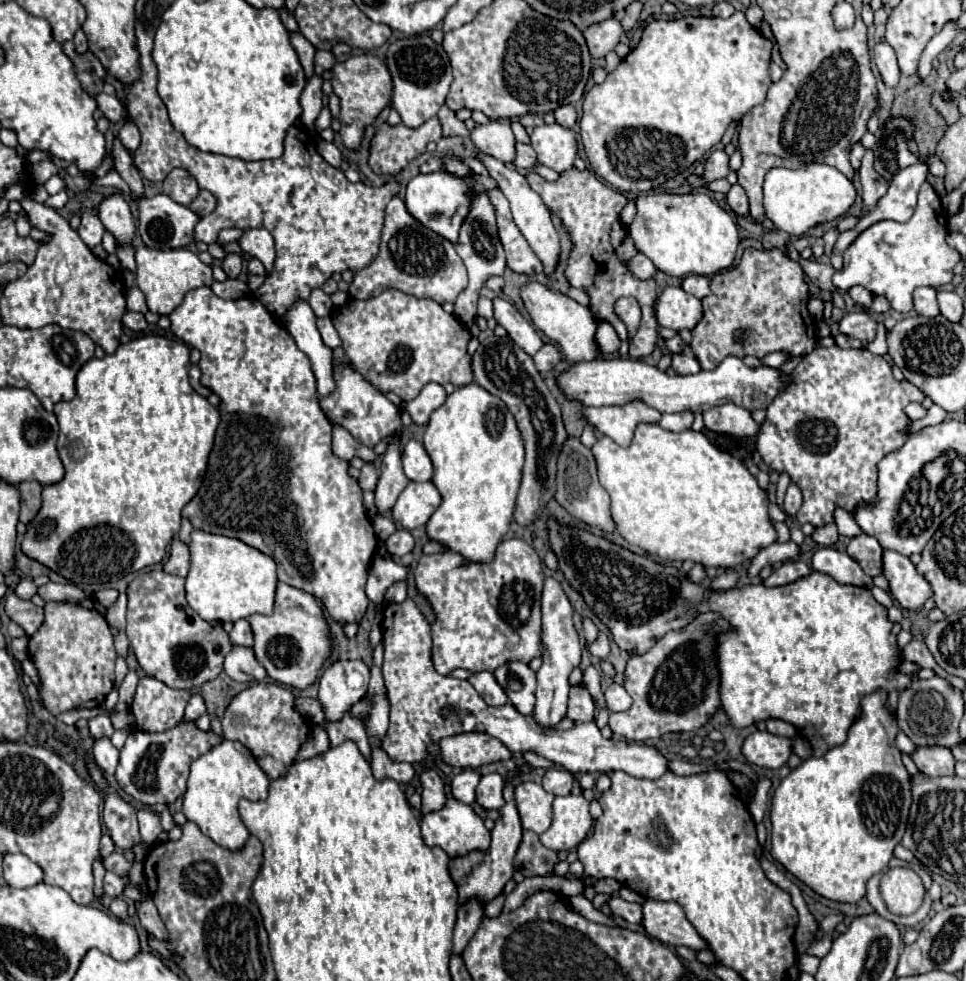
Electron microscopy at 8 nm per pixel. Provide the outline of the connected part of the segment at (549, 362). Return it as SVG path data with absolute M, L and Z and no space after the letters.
M547 343L539 349L539 353L535 353L533 361L541 373L547 373L547 371L553 371L553 367L561 361L561 355L553 343Z

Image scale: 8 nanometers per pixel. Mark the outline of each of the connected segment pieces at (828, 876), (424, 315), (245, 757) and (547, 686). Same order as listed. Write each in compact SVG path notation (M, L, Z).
M877 691L861 701L861 715L851 725L843 745L823 757L809 757L793 769L775 789L771 801L771 855L815 893L841 903L857 903L865 895L865 883L887 867L893 849L901 843L911 807L911 777L895 747L897 723L885 707L887 693Z
M387 289L367 301L351 299L343 307L337 307L331 319L343 341L343 349L351 367L357 369L381 393L393 391L401 399L409 401L411 397L417 397L419 389L423 389L427 383L453 383L455 387L461 387L473 381L471 355L467 353L467 343L471 339L469 329L455 315L445 313L437 301L419 299L399 289Z
M223 741L209 753L191 763L191 775L187 781L187 793L183 797L183 813L189 821L195 821L207 837L211 837L223 849L239 851L249 839L247 827L241 823L237 803L241 797L265 801L269 795L269 777L257 765L255 757L239 741Z
M547 575L544 579L541 613L543 613L543 637L541 637L543 665L537 671L537 701L533 709L533 719L543 729L555 729L561 723L561 719L567 715L567 699L569 699L569 687L571 687L567 677L581 663L581 645L571 621L571 615L573 615L571 603L561 583L553 575Z

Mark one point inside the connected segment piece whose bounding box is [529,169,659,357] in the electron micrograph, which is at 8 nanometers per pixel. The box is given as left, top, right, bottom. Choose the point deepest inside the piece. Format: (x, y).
(589, 208)

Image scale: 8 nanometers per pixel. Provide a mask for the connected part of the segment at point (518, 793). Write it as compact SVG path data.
M525 781L515 787L515 799L517 799L517 809L521 815L523 829L531 829L539 835L549 829L553 819L551 803L555 799L551 793L547 793L537 783Z

